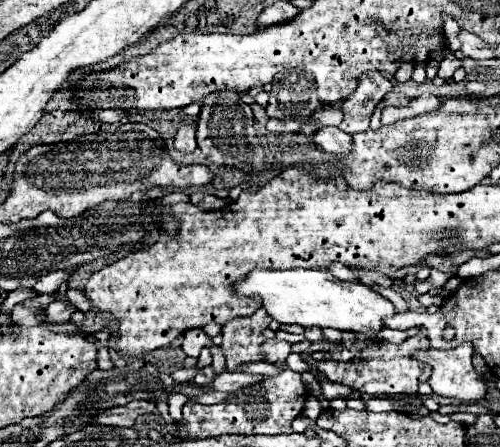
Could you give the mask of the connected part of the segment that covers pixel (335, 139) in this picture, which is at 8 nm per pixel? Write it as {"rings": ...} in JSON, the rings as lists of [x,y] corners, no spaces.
{"rings":[[[321,128],[313,134],[313,140],[331,154],[349,154],[353,146],[351,136],[339,128]]]}

